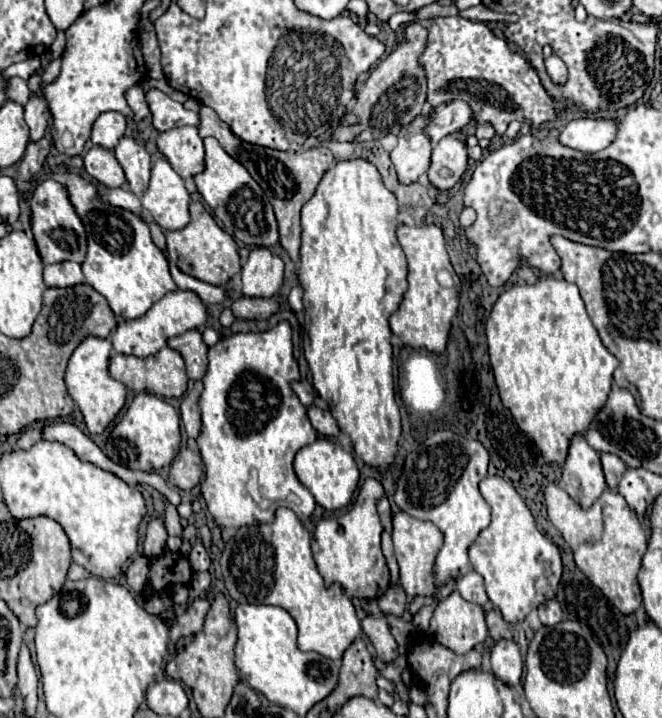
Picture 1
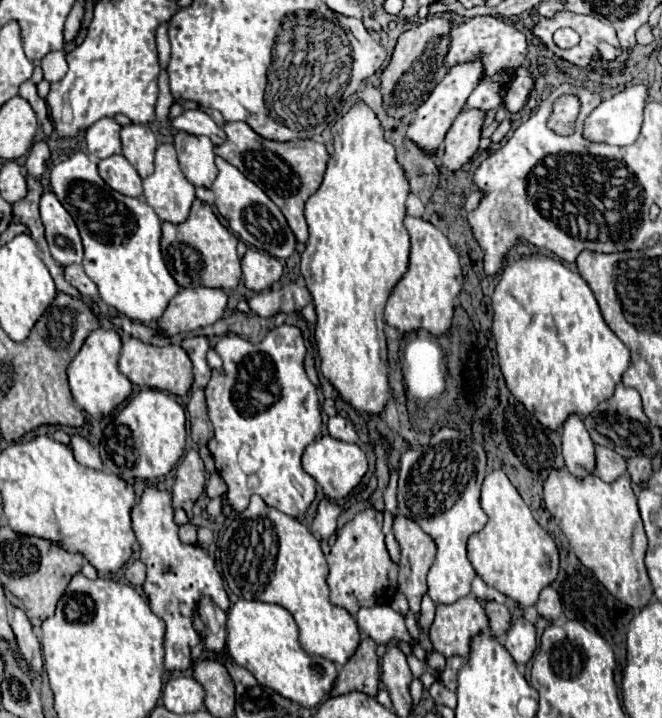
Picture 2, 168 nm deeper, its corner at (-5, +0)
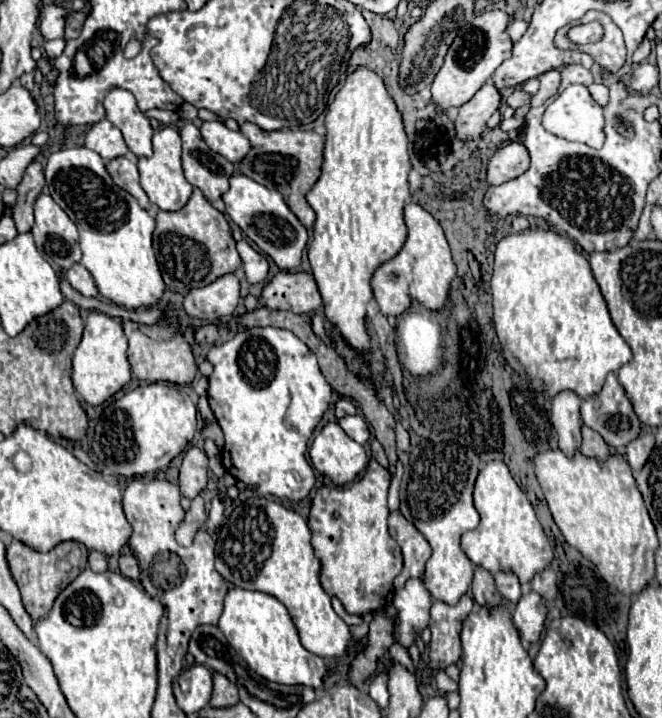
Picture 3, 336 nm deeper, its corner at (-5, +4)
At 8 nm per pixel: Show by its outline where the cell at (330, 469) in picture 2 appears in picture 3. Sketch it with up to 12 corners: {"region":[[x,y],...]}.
{"region":[[328,422],[310,446],[314,468],[334,484],[368,464],[362,444]]}

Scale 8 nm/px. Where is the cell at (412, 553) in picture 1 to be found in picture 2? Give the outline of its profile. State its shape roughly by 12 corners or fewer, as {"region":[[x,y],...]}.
{"region":[[394,518],[398,588],[418,616],[436,544],[414,520]]}

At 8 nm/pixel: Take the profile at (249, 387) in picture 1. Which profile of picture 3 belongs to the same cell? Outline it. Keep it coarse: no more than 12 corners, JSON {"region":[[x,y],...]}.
{"region":[[240,330],[206,358],[224,468],[304,500],[332,400],[294,332]]}

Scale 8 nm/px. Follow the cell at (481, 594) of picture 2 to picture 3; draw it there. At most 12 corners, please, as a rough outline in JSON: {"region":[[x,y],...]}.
{"region":[[498,572],[496,588],[510,602],[520,600],[522,586],[514,572]]}

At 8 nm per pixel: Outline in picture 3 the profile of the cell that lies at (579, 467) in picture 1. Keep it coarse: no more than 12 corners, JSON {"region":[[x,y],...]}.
{"region":[[572,390],[552,398],[558,446],[580,450],[580,398]]}

